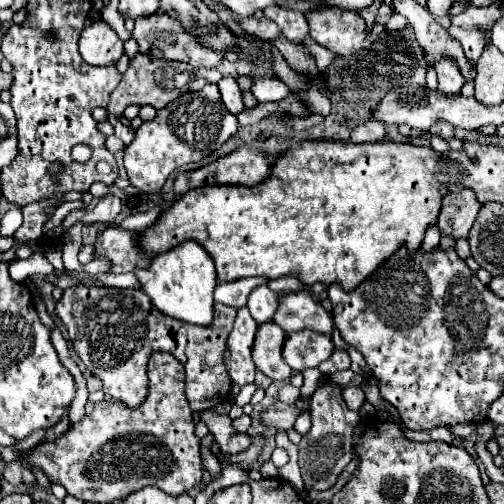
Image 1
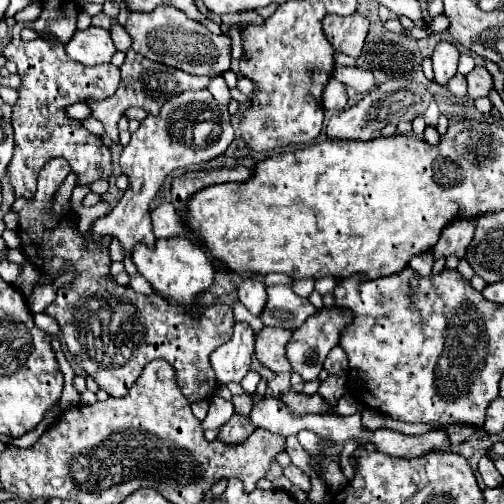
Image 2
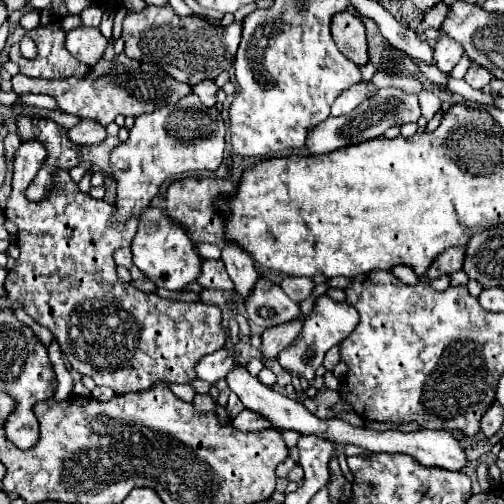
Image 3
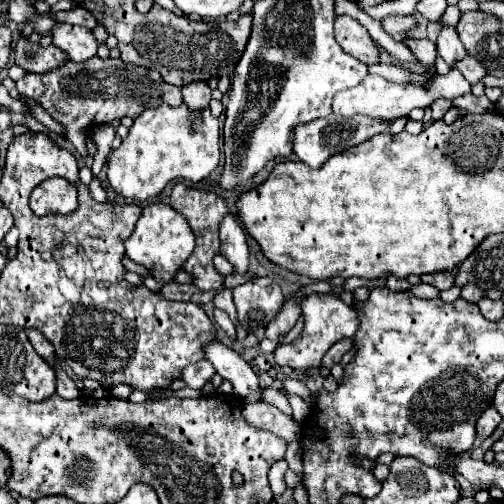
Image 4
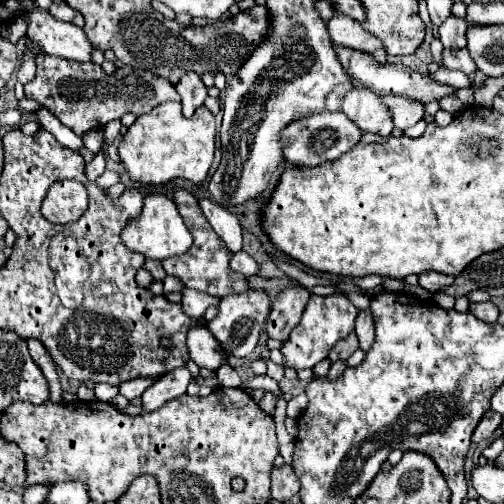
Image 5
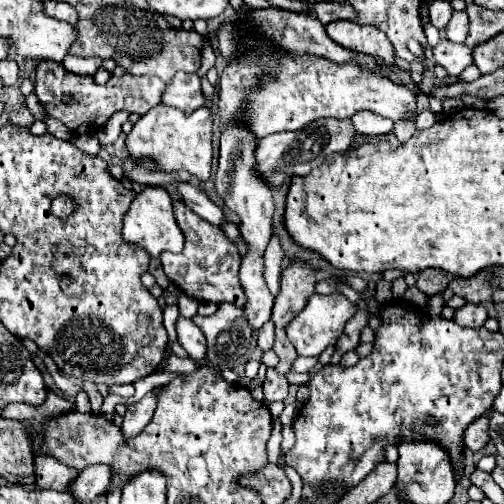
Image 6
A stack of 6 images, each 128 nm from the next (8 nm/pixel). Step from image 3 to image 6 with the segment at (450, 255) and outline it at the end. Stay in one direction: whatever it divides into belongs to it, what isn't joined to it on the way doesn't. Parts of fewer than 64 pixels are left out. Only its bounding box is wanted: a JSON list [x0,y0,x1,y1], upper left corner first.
[416,268,448,296]

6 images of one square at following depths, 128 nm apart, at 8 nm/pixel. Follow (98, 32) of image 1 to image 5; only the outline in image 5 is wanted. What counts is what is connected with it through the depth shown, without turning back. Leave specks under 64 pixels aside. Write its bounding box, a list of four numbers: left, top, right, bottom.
[26,8,92,62]

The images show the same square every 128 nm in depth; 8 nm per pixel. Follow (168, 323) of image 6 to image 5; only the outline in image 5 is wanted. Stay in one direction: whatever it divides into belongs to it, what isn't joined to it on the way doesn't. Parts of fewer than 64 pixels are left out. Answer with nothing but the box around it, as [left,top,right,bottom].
[118,378,154,400]

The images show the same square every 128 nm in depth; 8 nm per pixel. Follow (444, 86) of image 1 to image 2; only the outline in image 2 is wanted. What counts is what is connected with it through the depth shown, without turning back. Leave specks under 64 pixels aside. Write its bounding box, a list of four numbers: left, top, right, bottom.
[432,42,460,86]

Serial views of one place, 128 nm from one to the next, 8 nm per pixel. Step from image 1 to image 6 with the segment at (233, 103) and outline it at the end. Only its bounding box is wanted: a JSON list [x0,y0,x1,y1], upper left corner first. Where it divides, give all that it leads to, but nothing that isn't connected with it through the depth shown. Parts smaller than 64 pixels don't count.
[162,72,206,116]

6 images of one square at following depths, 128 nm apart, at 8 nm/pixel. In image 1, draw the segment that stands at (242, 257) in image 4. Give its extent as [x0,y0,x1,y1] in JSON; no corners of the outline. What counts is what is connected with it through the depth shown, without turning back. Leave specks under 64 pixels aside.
[248,286,278,324]

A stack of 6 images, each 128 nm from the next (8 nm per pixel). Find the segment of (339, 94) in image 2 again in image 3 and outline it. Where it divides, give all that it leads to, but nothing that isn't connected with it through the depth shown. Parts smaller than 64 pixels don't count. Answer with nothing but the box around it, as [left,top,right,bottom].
[330,82,378,116]

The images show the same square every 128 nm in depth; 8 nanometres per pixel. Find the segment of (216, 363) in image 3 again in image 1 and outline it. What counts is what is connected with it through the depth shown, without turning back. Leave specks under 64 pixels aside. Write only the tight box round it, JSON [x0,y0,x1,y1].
[226,307,258,386]

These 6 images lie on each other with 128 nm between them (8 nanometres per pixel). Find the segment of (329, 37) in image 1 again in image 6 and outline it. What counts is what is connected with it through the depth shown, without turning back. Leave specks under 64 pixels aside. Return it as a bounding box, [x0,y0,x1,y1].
[326,20,394,64]

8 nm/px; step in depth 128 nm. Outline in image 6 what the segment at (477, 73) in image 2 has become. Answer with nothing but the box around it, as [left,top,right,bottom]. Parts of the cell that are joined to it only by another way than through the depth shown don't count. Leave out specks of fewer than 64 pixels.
[434,40,472,76]

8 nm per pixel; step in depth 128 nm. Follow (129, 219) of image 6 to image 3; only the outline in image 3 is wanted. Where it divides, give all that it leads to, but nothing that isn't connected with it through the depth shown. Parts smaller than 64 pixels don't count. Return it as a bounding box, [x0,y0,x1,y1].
[132,208,202,290]

